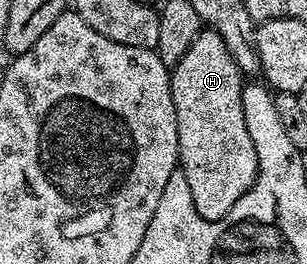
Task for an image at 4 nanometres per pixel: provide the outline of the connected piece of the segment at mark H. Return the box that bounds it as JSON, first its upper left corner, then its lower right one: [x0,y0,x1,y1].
[169,30,257,220]

